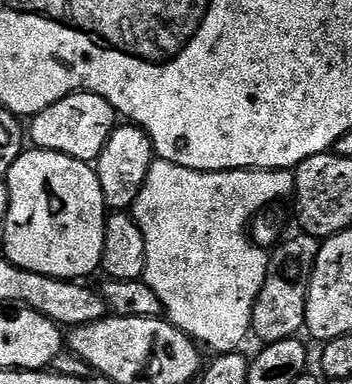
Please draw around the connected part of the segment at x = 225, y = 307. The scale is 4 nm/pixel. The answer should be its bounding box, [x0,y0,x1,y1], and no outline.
[132,160,294,354]

